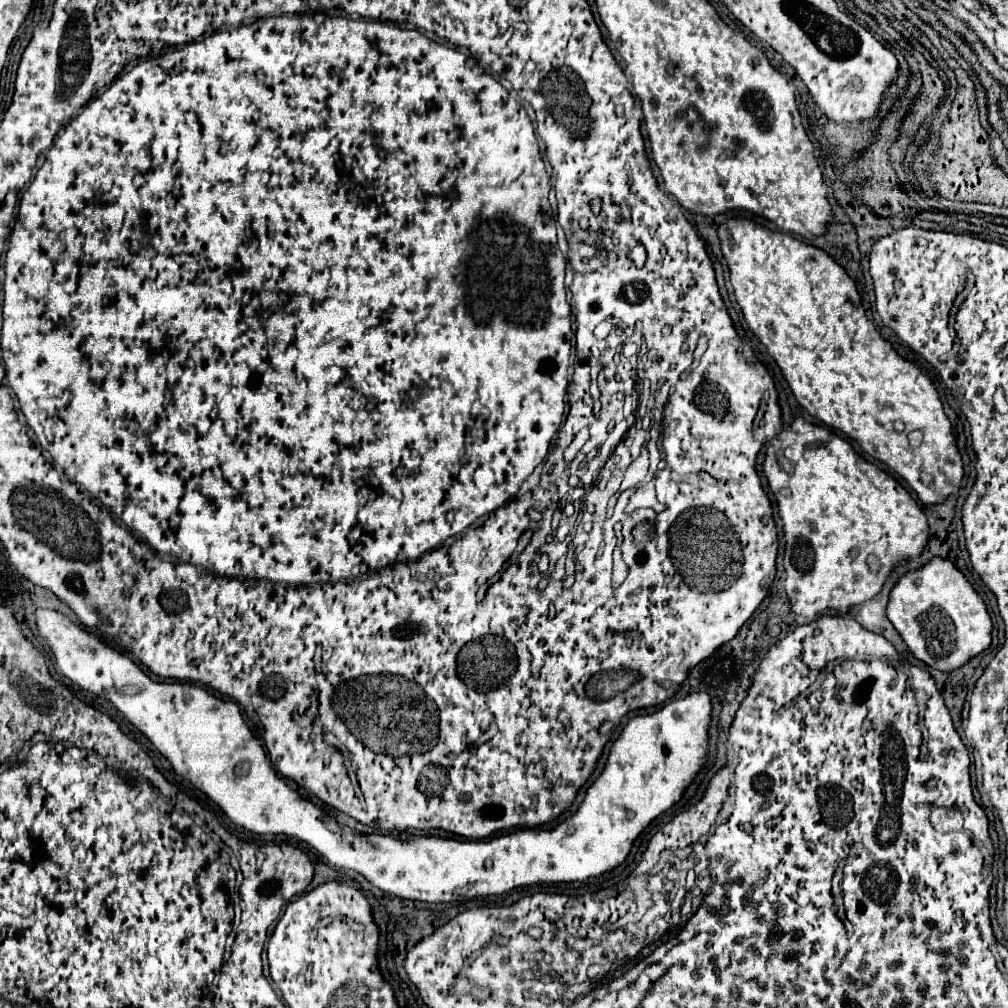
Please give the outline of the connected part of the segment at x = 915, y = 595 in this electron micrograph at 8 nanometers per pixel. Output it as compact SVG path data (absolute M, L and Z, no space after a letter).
M935 557L925 567L903 575L889 595L887 617L913 657L943 673L967 665L991 645L993 625L985 603L949 559Z

